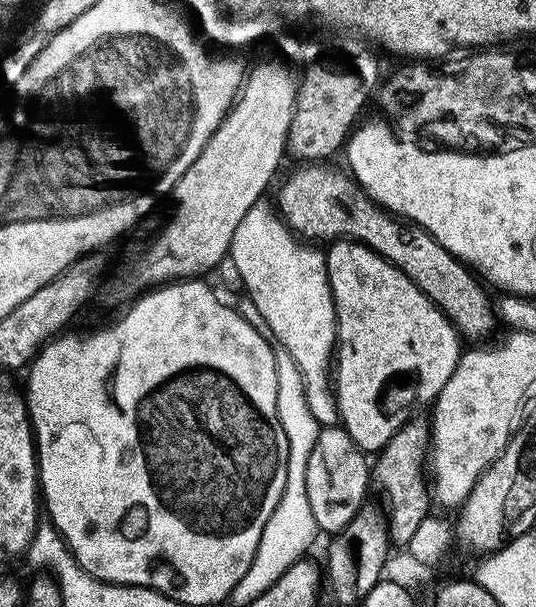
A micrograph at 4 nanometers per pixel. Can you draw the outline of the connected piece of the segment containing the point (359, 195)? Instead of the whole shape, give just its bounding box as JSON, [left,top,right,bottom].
[277,163,497,343]

